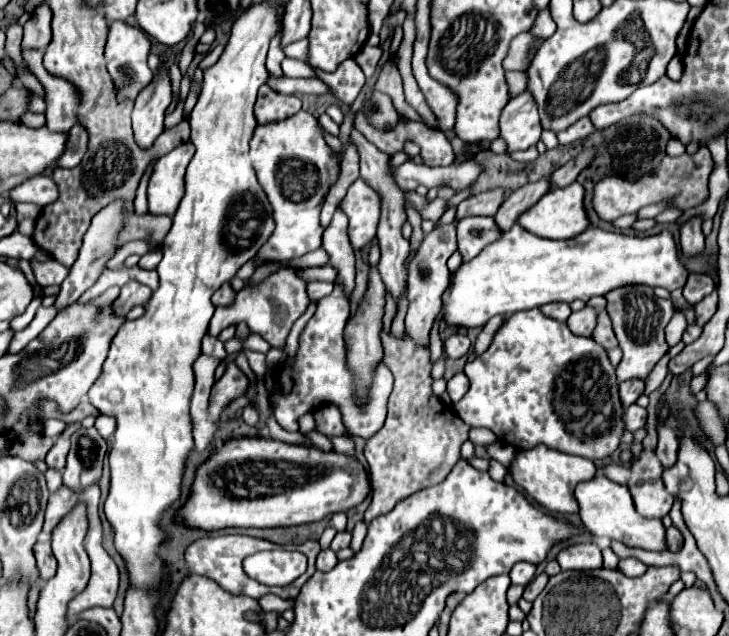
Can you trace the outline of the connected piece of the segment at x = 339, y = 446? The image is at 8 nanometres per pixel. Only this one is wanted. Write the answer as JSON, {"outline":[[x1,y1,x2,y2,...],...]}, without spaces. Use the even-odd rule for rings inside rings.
{"outline":[[332,438,332,444,334,444,334,450,336,452,342,452,342,454,348,454,352,458,356,458,356,446,354,446,354,440,352,440,352,446,350,446,350,438]]}

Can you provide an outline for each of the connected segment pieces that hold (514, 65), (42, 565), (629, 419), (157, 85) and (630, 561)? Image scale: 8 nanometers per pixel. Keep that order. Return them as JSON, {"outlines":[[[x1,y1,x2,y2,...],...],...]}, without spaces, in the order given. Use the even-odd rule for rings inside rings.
{"outlines":[[[529,32,521,33,516,36,516,38,512,40,507,56,504,59,504,69,512,71,526,71,543,42,544,39,535,40],[534,42,535,44,533,49,529,52]],[[38,542,34,546,34,556,36,556,36,562,38,562,38,570,40,570,40,578,46,582,48,578,52,578,52,574,56,572,56,558,50,550,50,542]],[[630,404,630,406,626,408,626,414,624,414,624,420,626,420,626,430,636,432,638,428,642,428,642,426,646,424,646,418,648,418,646,408,640,408,638,404]],[[164,64,154,72,152,82,138,94,134,112,132,112,132,128,138,146,148,148,164,130,164,112,172,102,172,82,170,72]],[[624,558,618,564,618,570,625,574,627,577,634,578,644,574,646,564,642,564,638,558]]]}

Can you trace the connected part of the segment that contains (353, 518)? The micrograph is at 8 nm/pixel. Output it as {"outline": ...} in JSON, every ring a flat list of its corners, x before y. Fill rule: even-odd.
{"outline":[[371,493,367,496,367,498,357,507,350,509,346,514,348,517,347,527,346,529,349,532,352,532,355,524,358,521,363,521,364,512,367,510,368,506,371,502]]}

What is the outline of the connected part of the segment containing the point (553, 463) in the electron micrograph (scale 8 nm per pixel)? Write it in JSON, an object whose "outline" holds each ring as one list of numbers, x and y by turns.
{"outline":[[540,444,534,446,534,450,518,450,512,464,508,466,508,472,514,478,514,482,522,486,526,494,532,496,542,508,560,514,572,514,578,512,578,504,574,500,574,486,578,482,592,480,596,474,596,466,592,460,576,458]]}

